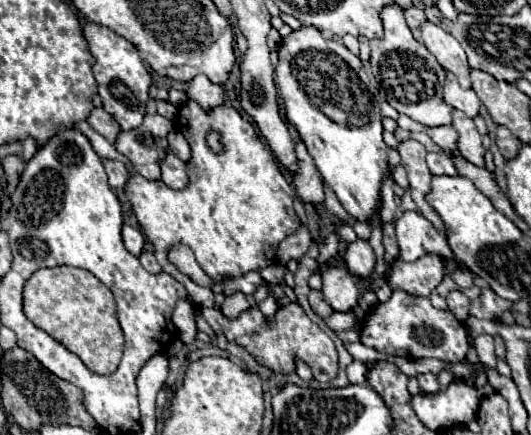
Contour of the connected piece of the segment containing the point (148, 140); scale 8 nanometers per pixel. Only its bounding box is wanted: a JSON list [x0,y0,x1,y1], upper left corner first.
[117,113,173,181]

